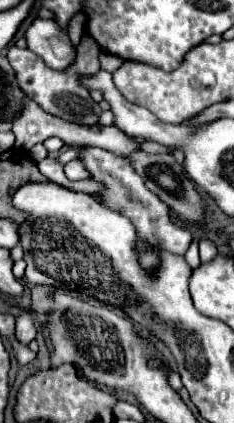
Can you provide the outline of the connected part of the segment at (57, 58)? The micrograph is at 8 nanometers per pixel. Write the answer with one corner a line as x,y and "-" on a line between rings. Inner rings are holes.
33,20
25,32
25,40
27,48
53,70
63,70
75,60
75,48
71,48
67,32
63,32
55,20

